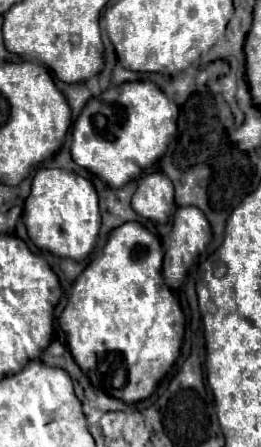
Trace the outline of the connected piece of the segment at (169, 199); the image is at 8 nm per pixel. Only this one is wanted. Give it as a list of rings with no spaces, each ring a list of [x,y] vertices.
[[[162,172],[144,176],[132,196],[132,208],[142,218],[166,224],[174,212],[174,186]]]

